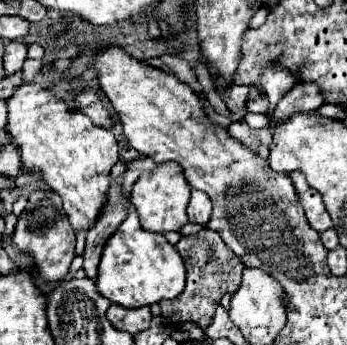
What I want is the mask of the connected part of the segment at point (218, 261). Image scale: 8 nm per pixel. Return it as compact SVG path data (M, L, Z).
M205 228L201 232L197 232L195 236L183 236L177 242L177 252L181 254L185 268L187 268L187 284L185 284L185 290L181 292L181 296L159 302L161 310L163 310L163 318L169 324L195 322L203 328L211 320L211 314L221 300L221 294L231 292L231 290L235 290L235 286L239 286L243 264L239 262L239 258L235 258L235 254L231 254L231 250L227 250L227 246L219 238L219 234L205 230Z

